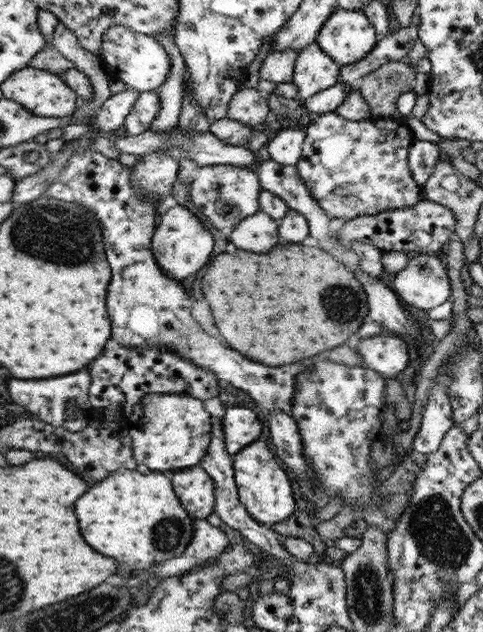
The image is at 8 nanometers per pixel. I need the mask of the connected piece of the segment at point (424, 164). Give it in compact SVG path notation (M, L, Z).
M414 140L410 148L409 164L413 179L420 186L430 178L435 169L435 164L439 161L439 148L431 141Z

